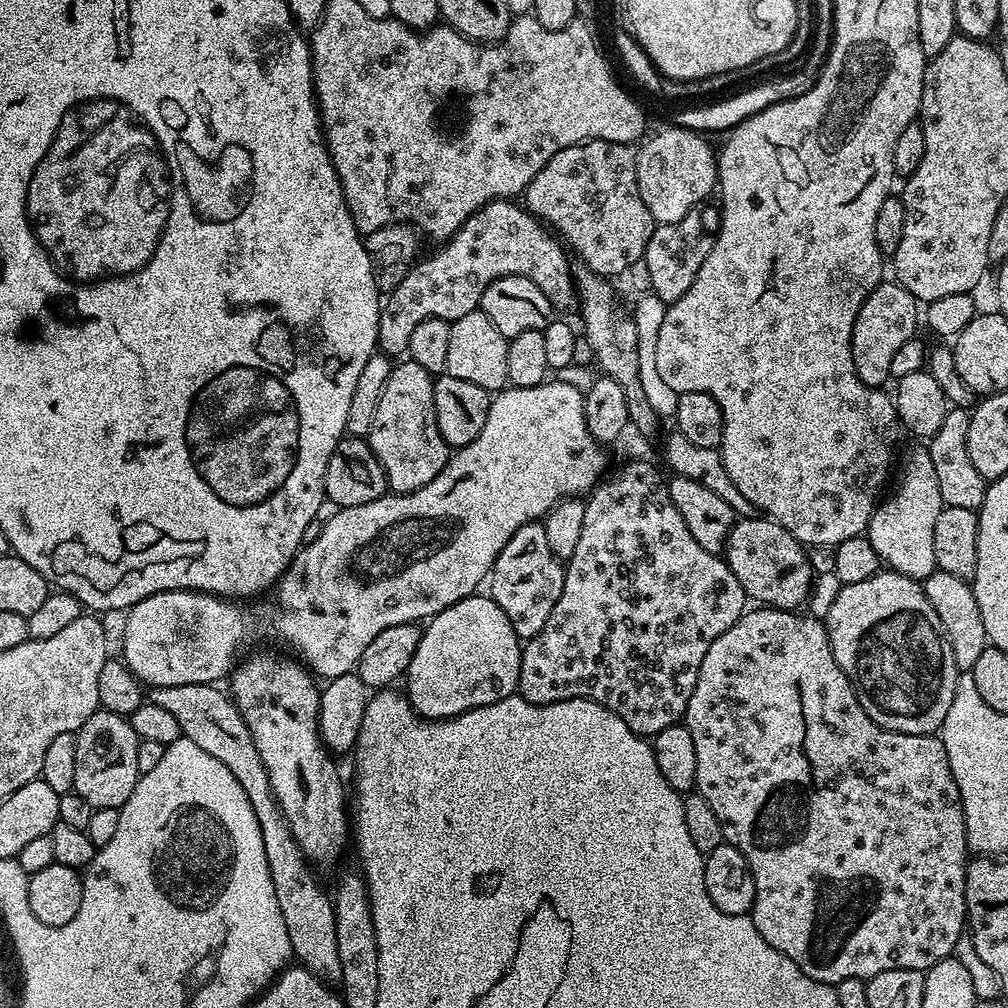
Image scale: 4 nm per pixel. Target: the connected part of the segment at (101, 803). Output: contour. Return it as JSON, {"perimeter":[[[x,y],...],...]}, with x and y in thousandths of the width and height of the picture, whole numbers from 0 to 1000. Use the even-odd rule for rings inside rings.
{"perimeter":[[[96,704],[85,712],[75,727],[73,748],[73,784],[89,796],[91,803],[119,802],[129,792],[133,780],[139,775],[137,740],[140,733],[131,723],[128,711]]]}

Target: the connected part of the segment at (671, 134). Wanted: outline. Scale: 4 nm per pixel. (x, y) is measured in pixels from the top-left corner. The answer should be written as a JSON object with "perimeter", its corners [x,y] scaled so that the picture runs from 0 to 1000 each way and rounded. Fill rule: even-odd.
{"perimeter":[[[666,126],[649,132],[647,136],[644,134],[634,144],[631,153],[633,192],[637,192],[637,200],[641,200],[641,208],[645,208],[652,222],[664,222],[681,216],[681,212],[694,204],[690,202],[696,201],[712,187],[712,155],[708,147],[698,140],[701,138],[693,131]]]}

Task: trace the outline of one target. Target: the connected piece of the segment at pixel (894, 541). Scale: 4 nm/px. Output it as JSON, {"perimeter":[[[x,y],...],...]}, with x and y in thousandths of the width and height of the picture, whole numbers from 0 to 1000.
{"perimeter":[[[920,443],[905,444],[897,452],[897,457],[892,457],[893,477],[889,480],[889,489],[886,492],[878,491],[872,497],[867,510],[861,519],[860,534],[863,542],[871,550],[871,554],[884,566],[895,569],[904,575],[915,577],[924,567],[930,566],[927,558],[927,518],[931,518],[931,510],[938,503],[931,486],[931,470],[927,470],[927,458],[923,454]]]}

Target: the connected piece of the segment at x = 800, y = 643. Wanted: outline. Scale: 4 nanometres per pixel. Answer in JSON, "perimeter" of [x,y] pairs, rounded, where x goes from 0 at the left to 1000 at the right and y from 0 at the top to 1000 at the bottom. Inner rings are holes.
{"perimeter":[[[750,601],[747,604],[747,607],[746,604],[739,606],[734,615],[728,617],[728,621],[724,621],[724,625],[720,625],[720,629],[716,629],[712,633],[708,633],[708,637],[704,637],[704,645],[700,645],[700,653],[696,653],[696,661],[692,665],[692,677],[688,681],[688,688],[685,688],[685,696],[681,700],[677,716],[685,724],[685,732],[688,732],[688,752],[692,752],[689,785],[693,786],[696,792],[700,792],[700,796],[704,796],[708,808],[712,808],[712,815],[716,815],[716,827],[720,836],[728,839],[740,850],[744,859],[744,867],[748,867],[750,886],[744,906],[748,919],[752,923],[752,927],[756,927],[756,931],[760,931],[760,935],[764,935],[764,938],[768,938],[768,942],[780,946],[780,950],[787,952],[801,968],[816,976],[828,978],[831,974],[844,968],[860,973],[861,969],[869,968],[875,962],[891,962],[892,960],[920,962],[925,960],[931,954],[941,951],[947,945],[950,931],[957,928],[960,908],[960,900],[956,890],[956,868],[960,862],[962,846],[958,835],[958,819],[956,818],[954,796],[950,788],[950,776],[946,776],[946,768],[942,764],[942,752],[938,752],[938,740],[929,728],[923,730],[895,728],[871,720],[871,716],[867,716],[863,712],[863,708],[859,708],[855,696],[850,692],[849,682],[845,680],[845,674],[835,665],[835,661],[831,661],[831,657],[827,653],[827,645],[823,641],[821,624],[814,616],[813,619],[806,611],[794,611],[798,609],[791,609],[789,606],[776,603]]]}

